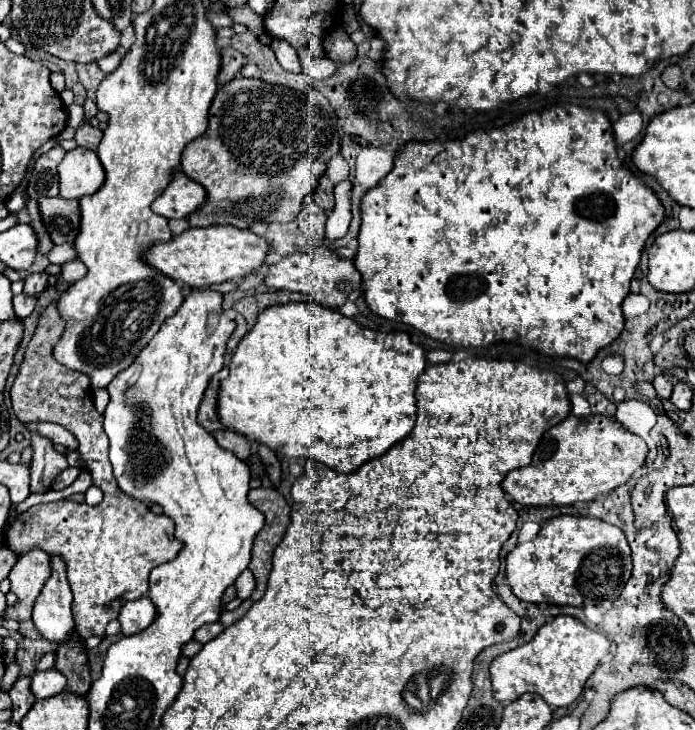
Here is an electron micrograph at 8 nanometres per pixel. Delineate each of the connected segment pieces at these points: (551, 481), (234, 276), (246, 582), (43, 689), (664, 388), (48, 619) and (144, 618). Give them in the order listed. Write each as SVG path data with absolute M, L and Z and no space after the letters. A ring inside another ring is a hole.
M569 415L565 421L543 433L531 465L513 469L503 479L501 487L513 501L529 507L561 507L577 501L593 501L627 483L631 475L643 467L647 451L647 443L639 435L627 431L615 417Z
M213 225L187 229L167 243L155 243L145 259L157 271L181 281L187 287L209 287L223 281L237 281L249 273L255 273L265 265L267 253L269 243L261 235L255 235L249 229L237 229L233 225Z
M245 569L237 581L235 581L235 589L237 589L237 597L239 599L247 599L251 595L251 591L255 589L255 579L253 579L253 573L249 569Z
M47 669L47 671L37 671L31 677L31 693L35 693L35 699L47 699L65 689L67 681L65 675L59 673L57 669Z
M661 373L661 375L657 375L655 377L655 381L653 381L653 387L655 387L655 391L657 391L657 395L661 397L661 399L669 399L671 397L671 393L673 393L673 381L677 381L673 375L669 375L669 373Z
M51 557L53 563L53 575L49 577L49 581L45 583L45 593L41 593L33 605L33 623L35 629L41 633L43 639L51 641L51 643L67 643L71 641L73 633L75 633L75 621L73 621L73 613L71 613L71 603L73 603L73 595L65 577L65 563L59 557Z
M147 597L129 601L121 607L119 621L121 621L121 633L123 635L135 635L149 627L155 619L155 605L147 601Z

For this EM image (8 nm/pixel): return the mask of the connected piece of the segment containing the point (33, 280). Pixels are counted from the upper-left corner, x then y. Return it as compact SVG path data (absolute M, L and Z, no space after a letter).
M35 273L35 275L29 275L25 279L25 287L23 287L23 295L41 295L47 287L47 281L49 281L49 275L47 273Z

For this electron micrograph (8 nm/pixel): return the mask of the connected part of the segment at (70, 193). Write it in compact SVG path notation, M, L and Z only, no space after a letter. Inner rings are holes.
M75 147L65 153L61 165L57 167L59 173L59 195L65 199L81 199L83 195L93 195L105 181L105 171L95 151L85 147Z

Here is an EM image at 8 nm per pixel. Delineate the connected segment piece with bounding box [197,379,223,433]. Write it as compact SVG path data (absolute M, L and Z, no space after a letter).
M211 379L207 389L205 389L203 401L199 405L199 415L197 415L199 425L203 429L207 429L209 433L217 431L217 429L223 429L223 425L221 425L221 421L217 417L217 395L219 395L219 381Z

